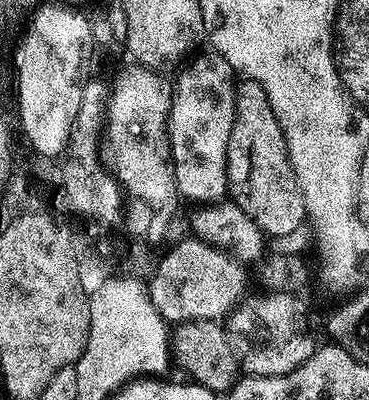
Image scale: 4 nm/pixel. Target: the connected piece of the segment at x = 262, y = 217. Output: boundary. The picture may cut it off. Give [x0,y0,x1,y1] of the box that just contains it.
[227,78,307,236]

